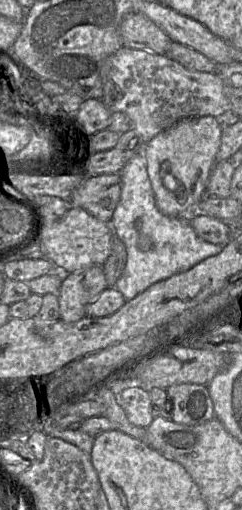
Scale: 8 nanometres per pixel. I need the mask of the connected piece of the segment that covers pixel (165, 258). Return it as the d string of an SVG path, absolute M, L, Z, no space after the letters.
M143 146L142 152L137 152L129 159L119 174L120 199L108 225L113 235L124 243L127 252L124 270L114 285L125 301L132 300L151 285L186 271L221 251L223 246L200 239L186 220L165 216L158 210L147 173Z

